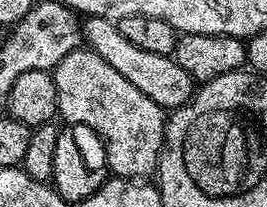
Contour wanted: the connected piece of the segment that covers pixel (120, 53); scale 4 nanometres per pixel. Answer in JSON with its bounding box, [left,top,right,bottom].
[81,16,196,110]

